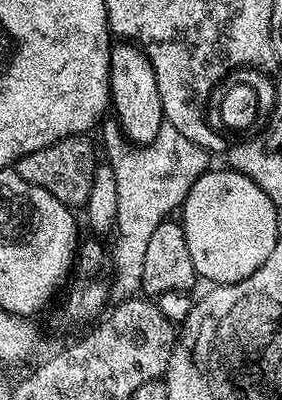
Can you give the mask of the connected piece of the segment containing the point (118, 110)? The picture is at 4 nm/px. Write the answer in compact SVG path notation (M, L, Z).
M118 42L110 49L110 102L113 119L122 127L122 135L127 141L143 146L151 143L157 131L164 123L160 90L156 90L156 74L152 70L150 59L142 53L142 49L133 42Z

